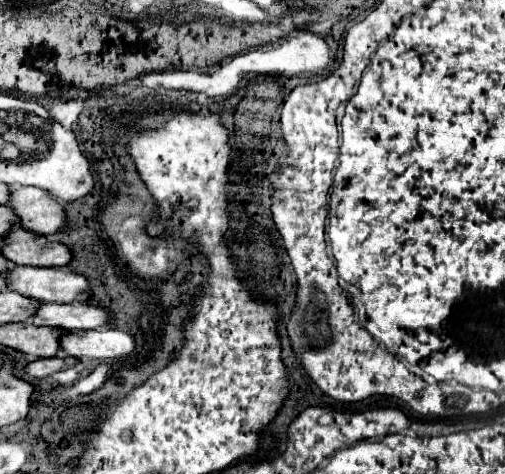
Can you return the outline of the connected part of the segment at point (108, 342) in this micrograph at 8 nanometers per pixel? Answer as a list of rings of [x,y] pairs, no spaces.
[[[97,328],[89,332],[67,332],[61,336],[61,348],[75,358],[123,358],[135,350],[135,338],[115,328]]]

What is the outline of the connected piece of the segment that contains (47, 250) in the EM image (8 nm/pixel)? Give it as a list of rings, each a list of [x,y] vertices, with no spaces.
[[[15,228],[5,240],[5,258],[21,266],[67,266],[73,260],[69,246],[51,242],[43,234],[35,234],[25,228]]]

